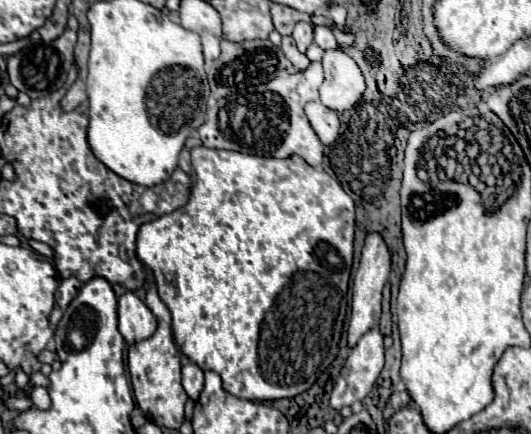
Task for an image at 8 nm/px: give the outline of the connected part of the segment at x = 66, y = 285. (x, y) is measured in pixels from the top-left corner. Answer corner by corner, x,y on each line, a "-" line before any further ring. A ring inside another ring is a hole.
74,278
60,280
58,292
56,292
56,304
64,310
72,302
72,298
78,294
78,290
80,290
80,282
78,280
74,280

